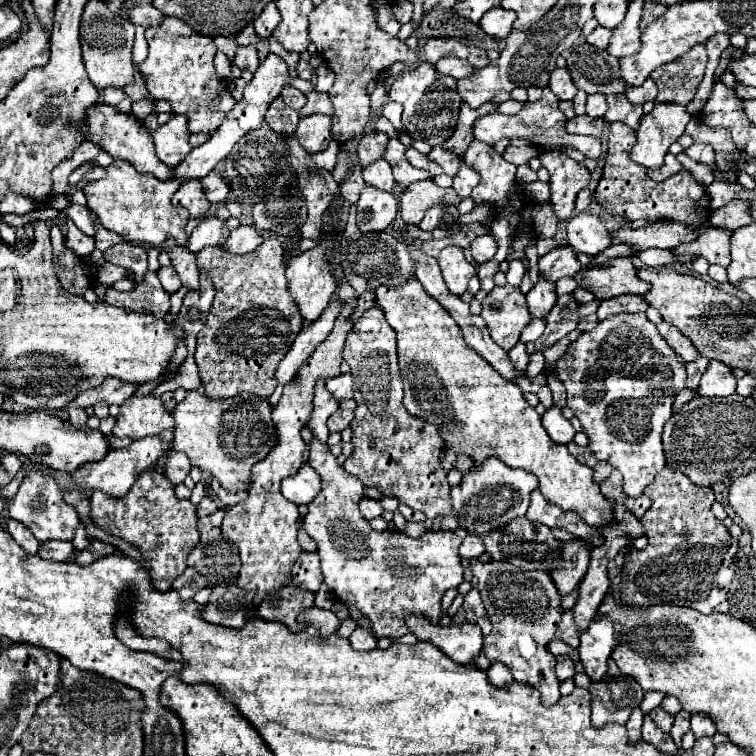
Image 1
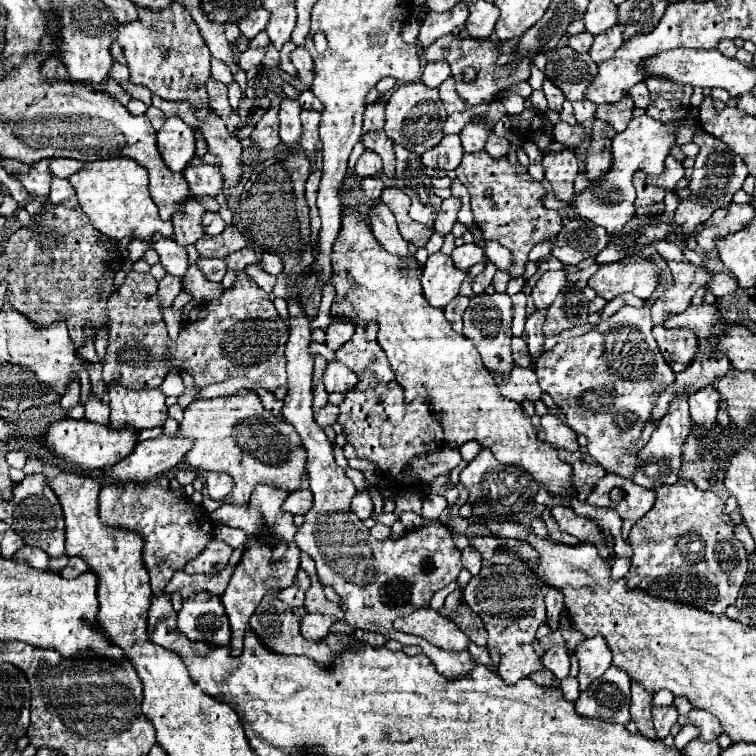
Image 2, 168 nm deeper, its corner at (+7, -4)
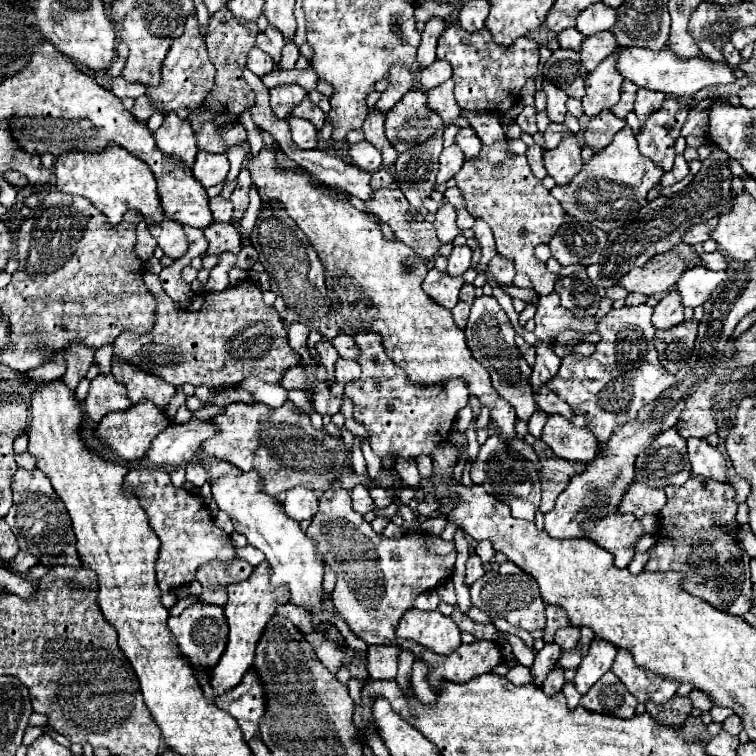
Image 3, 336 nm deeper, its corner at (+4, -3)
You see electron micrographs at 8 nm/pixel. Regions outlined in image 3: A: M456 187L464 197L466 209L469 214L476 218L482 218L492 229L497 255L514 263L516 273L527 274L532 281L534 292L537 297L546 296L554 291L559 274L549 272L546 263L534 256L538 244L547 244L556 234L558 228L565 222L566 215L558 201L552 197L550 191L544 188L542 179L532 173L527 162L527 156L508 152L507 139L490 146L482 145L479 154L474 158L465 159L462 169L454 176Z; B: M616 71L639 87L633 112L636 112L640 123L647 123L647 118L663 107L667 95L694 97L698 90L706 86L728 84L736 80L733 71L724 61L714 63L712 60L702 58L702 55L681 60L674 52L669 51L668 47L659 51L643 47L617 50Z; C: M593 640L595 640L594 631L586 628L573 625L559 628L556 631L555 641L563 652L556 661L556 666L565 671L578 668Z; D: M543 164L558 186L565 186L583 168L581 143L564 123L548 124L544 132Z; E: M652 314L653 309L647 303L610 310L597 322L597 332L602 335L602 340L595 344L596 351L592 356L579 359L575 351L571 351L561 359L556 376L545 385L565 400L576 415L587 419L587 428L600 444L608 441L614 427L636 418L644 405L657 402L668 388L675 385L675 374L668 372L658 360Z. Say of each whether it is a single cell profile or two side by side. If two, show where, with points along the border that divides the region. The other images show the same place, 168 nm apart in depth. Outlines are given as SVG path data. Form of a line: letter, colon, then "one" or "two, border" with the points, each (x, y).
A: one
B: two, border (639, 88), (646, 87), (649, 90), (662, 91), (667, 94)
C: two, border (581, 628), (577, 644), (573, 648), (563, 651)
D: two, border (571, 135), (566, 135), (554, 147), (544, 151)
E: one

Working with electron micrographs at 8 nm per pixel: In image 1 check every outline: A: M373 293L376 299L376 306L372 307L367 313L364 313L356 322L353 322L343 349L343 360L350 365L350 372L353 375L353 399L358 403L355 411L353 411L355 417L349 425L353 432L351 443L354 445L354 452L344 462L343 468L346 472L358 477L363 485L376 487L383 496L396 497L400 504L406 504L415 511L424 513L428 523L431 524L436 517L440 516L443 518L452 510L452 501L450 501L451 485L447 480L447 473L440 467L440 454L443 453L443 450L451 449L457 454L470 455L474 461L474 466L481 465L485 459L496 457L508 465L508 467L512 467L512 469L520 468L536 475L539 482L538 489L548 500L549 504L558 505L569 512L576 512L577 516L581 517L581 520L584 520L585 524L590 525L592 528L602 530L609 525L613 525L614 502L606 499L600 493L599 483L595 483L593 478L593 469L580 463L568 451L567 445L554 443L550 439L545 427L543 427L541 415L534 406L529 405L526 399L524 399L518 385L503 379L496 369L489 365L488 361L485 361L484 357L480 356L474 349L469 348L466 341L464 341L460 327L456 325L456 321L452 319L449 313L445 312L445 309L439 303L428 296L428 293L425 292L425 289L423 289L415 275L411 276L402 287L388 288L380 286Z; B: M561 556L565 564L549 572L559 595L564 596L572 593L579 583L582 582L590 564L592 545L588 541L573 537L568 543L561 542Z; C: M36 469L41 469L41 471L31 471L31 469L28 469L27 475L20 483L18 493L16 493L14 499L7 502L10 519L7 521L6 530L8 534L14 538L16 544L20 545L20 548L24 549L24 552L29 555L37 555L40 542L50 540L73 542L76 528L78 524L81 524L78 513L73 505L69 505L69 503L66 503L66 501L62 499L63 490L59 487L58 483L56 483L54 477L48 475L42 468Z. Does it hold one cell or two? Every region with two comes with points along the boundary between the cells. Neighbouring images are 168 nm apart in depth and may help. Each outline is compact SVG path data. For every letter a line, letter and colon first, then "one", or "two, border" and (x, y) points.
A: two, border (376, 305), (395, 333), (403, 406), (412, 415), (430, 422), (444, 441), (445, 448)
B: one
C: two, border (10, 518), (23, 524), (40, 541)

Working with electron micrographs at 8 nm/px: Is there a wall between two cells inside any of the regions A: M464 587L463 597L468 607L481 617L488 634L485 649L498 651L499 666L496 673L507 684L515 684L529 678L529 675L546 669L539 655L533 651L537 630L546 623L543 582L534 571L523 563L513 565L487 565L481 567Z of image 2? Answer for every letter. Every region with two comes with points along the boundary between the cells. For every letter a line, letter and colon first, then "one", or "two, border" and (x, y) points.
A: one

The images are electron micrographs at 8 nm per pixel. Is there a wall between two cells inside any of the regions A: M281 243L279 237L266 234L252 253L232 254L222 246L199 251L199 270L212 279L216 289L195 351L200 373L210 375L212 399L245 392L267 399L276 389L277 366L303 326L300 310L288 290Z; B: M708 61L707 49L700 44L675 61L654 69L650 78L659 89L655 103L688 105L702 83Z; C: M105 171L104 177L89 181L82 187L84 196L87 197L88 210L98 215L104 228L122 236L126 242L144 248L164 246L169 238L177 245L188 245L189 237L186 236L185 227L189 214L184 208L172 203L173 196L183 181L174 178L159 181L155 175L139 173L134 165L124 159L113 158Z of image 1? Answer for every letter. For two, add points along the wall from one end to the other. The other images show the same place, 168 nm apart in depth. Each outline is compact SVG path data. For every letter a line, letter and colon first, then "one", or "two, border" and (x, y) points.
A: one
B: one
C: one

